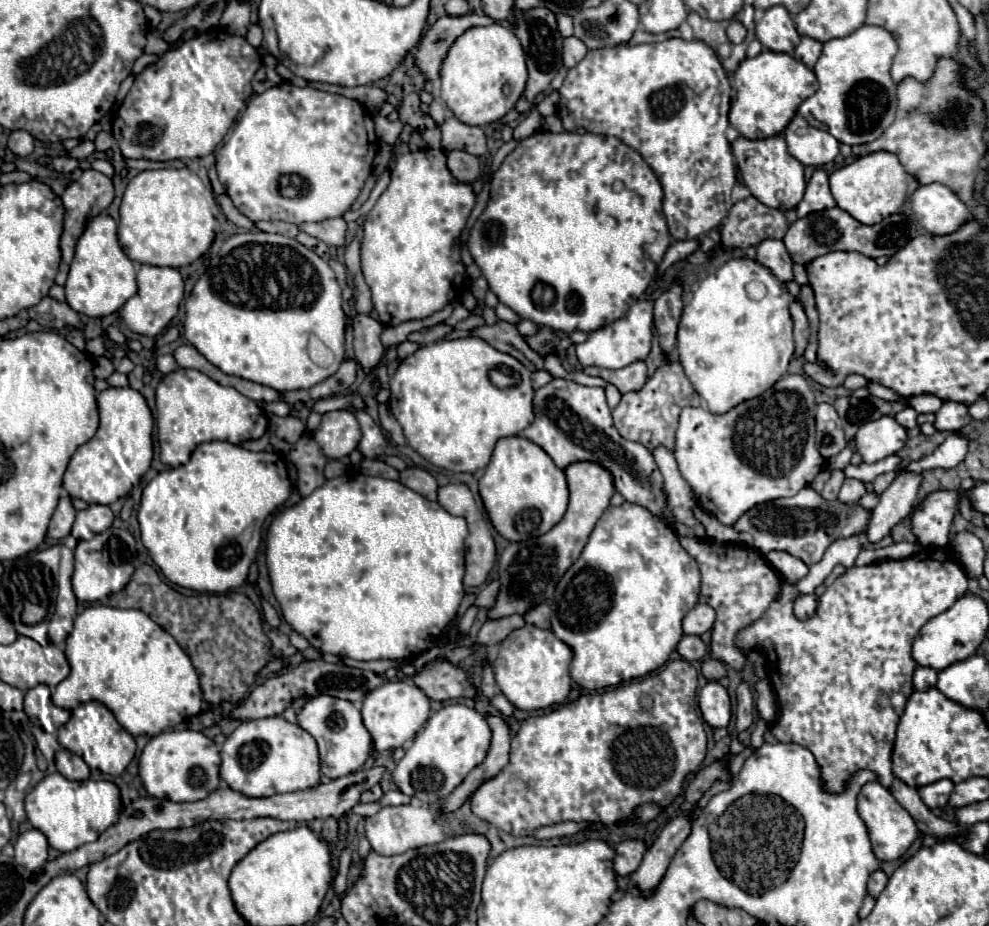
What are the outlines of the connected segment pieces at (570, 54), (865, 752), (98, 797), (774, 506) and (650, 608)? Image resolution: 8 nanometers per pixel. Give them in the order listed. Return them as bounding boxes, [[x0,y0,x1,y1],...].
[[563,36,587,68],[735,548,967,840],[25,772,121,852],[735,488,869,566],[551,502,701,690]]

